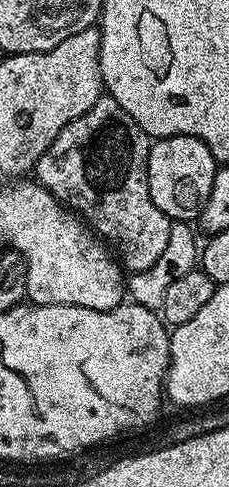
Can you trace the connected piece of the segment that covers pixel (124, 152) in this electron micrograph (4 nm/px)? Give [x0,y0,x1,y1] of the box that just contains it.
[34,96,173,274]

